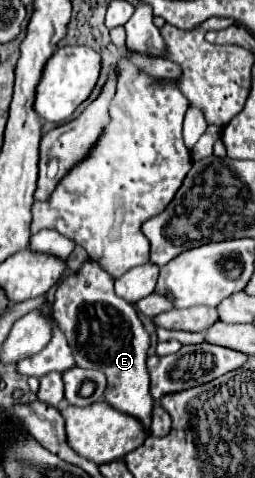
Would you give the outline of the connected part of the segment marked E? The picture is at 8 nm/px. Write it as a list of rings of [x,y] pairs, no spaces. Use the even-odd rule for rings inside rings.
[[[93,259],[85,261],[79,273],[59,283],[51,309],[53,319],[69,341],[75,363],[83,369],[99,369],[107,375],[103,399],[115,409],[141,419],[143,425],[149,427],[153,409],[145,367],[149,335],[143,329],[135,307],[115,295],[113,277],[109,277]]]

